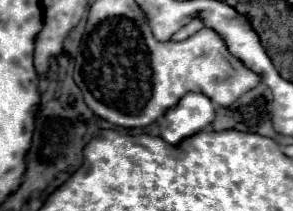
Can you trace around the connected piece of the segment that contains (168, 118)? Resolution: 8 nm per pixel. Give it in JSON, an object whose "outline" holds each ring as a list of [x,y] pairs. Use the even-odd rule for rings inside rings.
{"outline":[[[187,93],[177,107],[169,109],[163,115],[163,123],[159,125],[159,137],[169,145],[179,145],[183,139],[205,131],[215,119],[215,109],[209,97],[203,93]]]}

